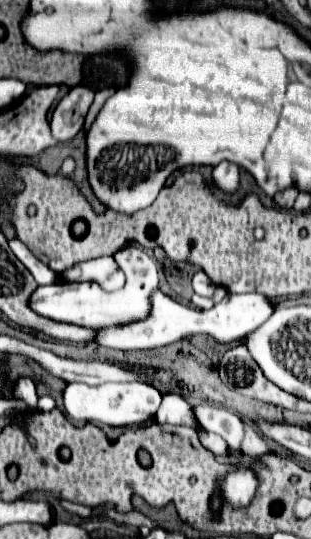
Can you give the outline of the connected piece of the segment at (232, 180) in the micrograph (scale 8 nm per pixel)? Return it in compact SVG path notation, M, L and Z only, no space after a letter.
M223 161L213 167L213 183L225 193L235 193L239 189L239 167L235 163Z

